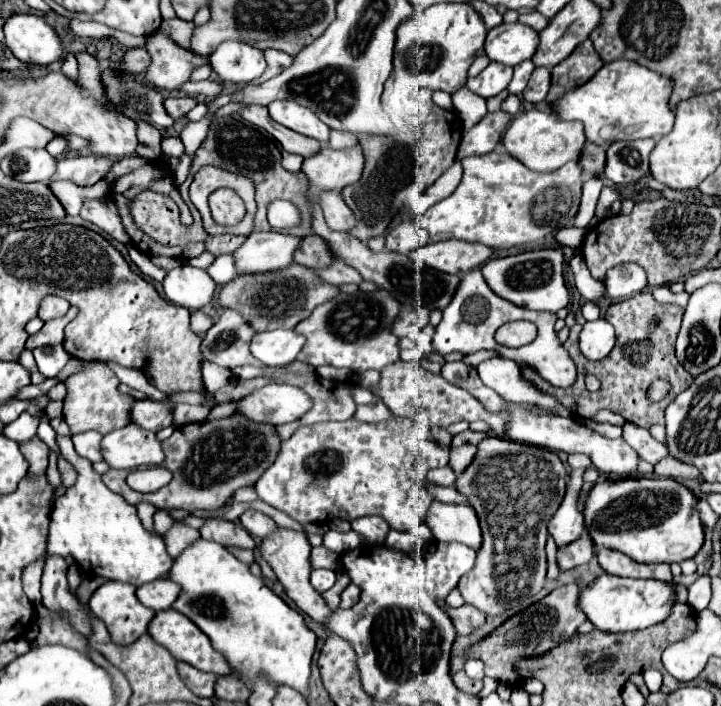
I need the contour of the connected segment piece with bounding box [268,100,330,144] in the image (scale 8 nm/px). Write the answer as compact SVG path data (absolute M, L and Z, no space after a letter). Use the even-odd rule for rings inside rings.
M276 100L276 102L268 104L268 110L270 110L272 120L276 120L278 124L282 124L298 134L316 138L322 144L328 142L330 128L310 108L296 104L294 100Z

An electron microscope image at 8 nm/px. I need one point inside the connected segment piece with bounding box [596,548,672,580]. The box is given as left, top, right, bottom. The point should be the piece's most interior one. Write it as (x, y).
(614, 562)

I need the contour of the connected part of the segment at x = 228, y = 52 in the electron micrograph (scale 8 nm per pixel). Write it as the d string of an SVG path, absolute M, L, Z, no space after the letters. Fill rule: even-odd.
M222 42L210 56L212 70L228 82L250 84L266 70L262 50L244 42Z

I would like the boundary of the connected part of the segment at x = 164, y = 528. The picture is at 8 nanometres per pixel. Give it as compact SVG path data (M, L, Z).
M156 510L156 514L154 514L154 530L156 530L156 534L164 536L170 530L172 524L174 524L174 518L170 518L170 514L166 510Z

